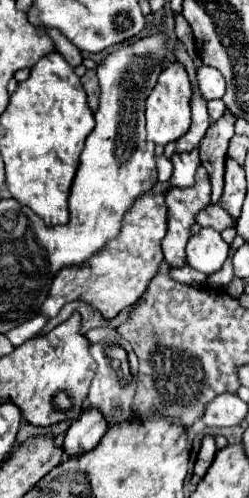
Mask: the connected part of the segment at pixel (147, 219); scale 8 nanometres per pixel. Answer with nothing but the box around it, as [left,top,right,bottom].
[50,191,168,319]

